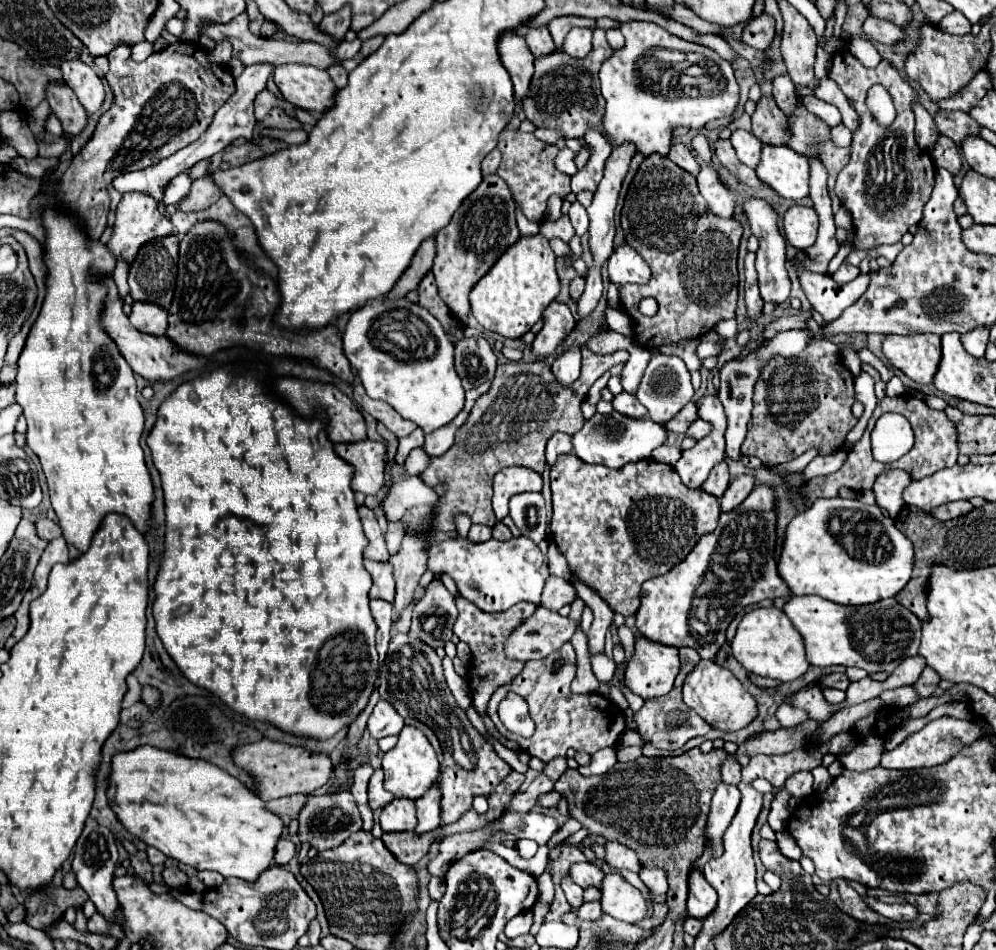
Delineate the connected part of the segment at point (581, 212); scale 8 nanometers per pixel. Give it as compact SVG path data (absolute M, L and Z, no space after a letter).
M575 201L575 203L571 205L571 209L569 209L569 219L571 219L571 225L573 225L573 229L575 229L575 233L577 233L579 237L587 233L587 229L589 229L589 217L587 217L585 207L583 207L579 201Z

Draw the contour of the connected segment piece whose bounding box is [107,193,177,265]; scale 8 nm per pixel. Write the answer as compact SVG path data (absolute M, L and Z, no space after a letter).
M125 193L121 203L117 205L117 219L113 225L113 235L107 243L107 249L111 249L115 261L125 261L127 265L133 263L135 255L139 253L139 249L153 241L153 239L161 239L167 235L175 235L175 227L173 223L159 213L157 209L157 201L153 197L147 197L143 193Z

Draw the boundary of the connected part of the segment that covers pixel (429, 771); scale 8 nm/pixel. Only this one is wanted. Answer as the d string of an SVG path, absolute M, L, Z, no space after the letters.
M407 725L399 733L397 745L385 753L383 771L385 771L385 789L389 793L393 793L399 799L415 801L417 797L423 797L431 789L431 785L437 783L437 779L439 779L439 761L437 761L435 749L427 741L427 737L419 729Z

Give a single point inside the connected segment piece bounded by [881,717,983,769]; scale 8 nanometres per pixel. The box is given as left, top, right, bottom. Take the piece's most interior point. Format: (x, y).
(935, 743)

